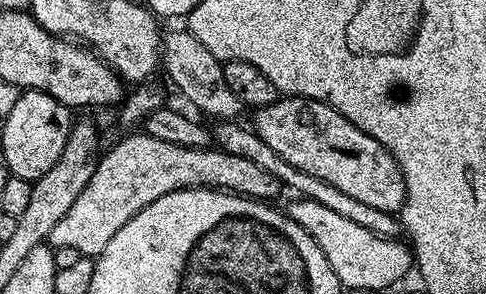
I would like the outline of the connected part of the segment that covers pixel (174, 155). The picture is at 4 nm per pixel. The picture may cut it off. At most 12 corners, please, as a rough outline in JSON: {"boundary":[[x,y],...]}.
{"boundary":[[126,134],[53,227],[97,258],[181,188],[274,202],[283,184],[217,146]]}

